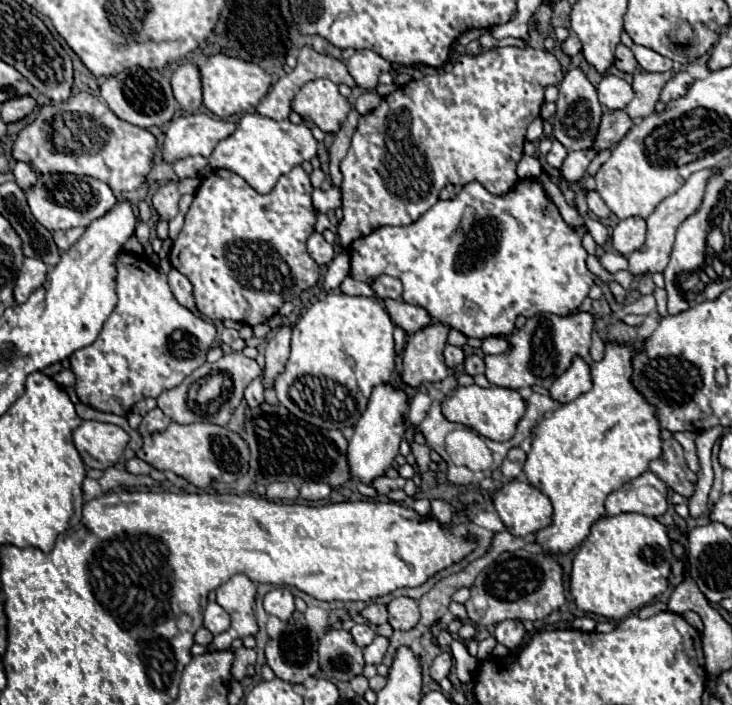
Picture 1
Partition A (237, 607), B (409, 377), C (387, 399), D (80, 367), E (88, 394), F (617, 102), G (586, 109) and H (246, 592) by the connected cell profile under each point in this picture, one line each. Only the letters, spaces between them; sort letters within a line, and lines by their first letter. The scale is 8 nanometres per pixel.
A H
B
C
D E
F
G

